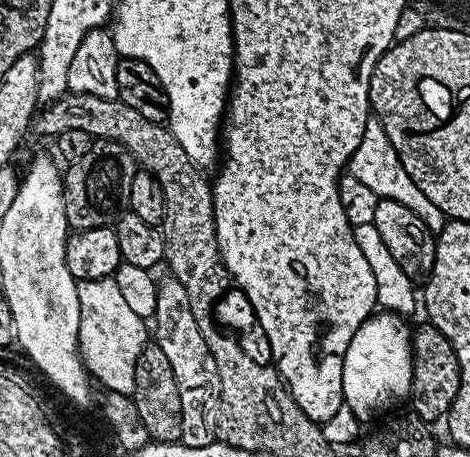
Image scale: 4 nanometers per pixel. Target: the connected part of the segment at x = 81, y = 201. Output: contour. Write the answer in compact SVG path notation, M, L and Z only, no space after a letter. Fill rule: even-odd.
M96 140L63 173L64 201L69 229L85 232L91 228L106 228L125 207L130 194L130 182L138 165L125 148L113 140Z

